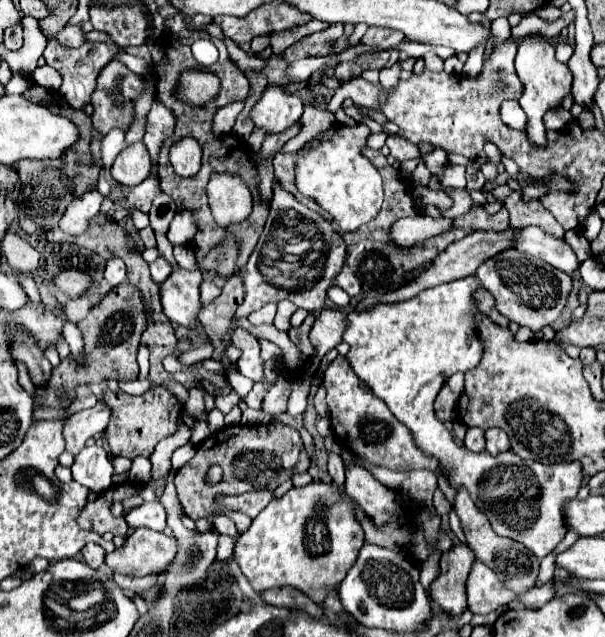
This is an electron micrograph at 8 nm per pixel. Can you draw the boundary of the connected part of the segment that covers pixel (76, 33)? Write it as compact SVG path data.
M64 26L56 36L54 36L60 44L70 46L70 48L80 48L86 42L86 34L82 32L80 26Z

